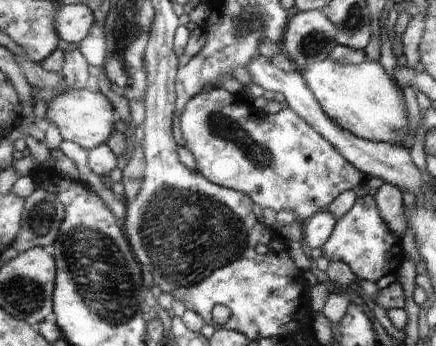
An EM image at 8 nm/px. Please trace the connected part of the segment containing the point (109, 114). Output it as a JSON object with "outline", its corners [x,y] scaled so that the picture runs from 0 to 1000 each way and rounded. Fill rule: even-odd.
{"outline":[[[195,254],[163,257],[124,277],[110,295],[103,347],[133,370],[142,405],[181,416],[202,439],[252,399],[268,341],[255,295],[236,272]]]}

